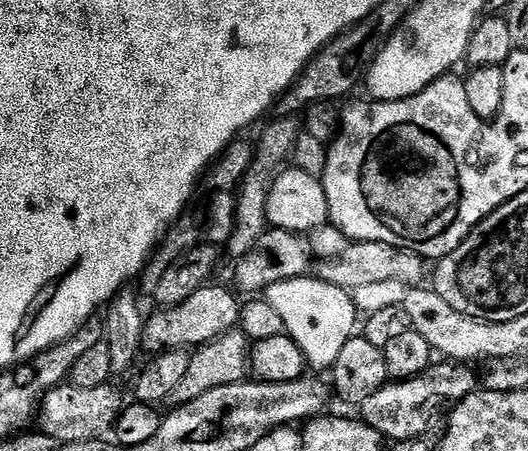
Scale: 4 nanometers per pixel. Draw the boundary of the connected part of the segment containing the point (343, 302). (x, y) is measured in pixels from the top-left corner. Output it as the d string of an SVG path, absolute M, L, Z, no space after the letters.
M313 276L297 277L291 281L281 281L264 290L264 299L276 307L280 319L284 319L285 336L291 337L306 357L311 370L329 370L344 351L344 343L355 336L360 325L360 314L350 295L335 295L333 285L326 285Z

